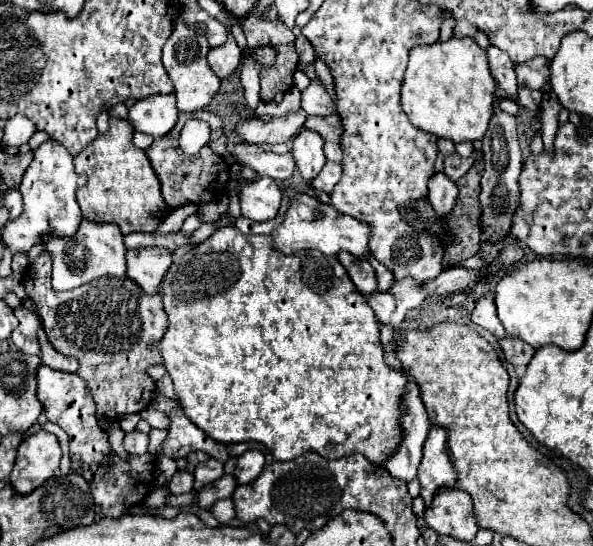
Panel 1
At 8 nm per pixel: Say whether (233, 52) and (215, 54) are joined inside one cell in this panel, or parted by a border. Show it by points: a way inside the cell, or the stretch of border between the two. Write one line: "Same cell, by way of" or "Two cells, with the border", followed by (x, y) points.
Same cell, by way of (224, 52)

